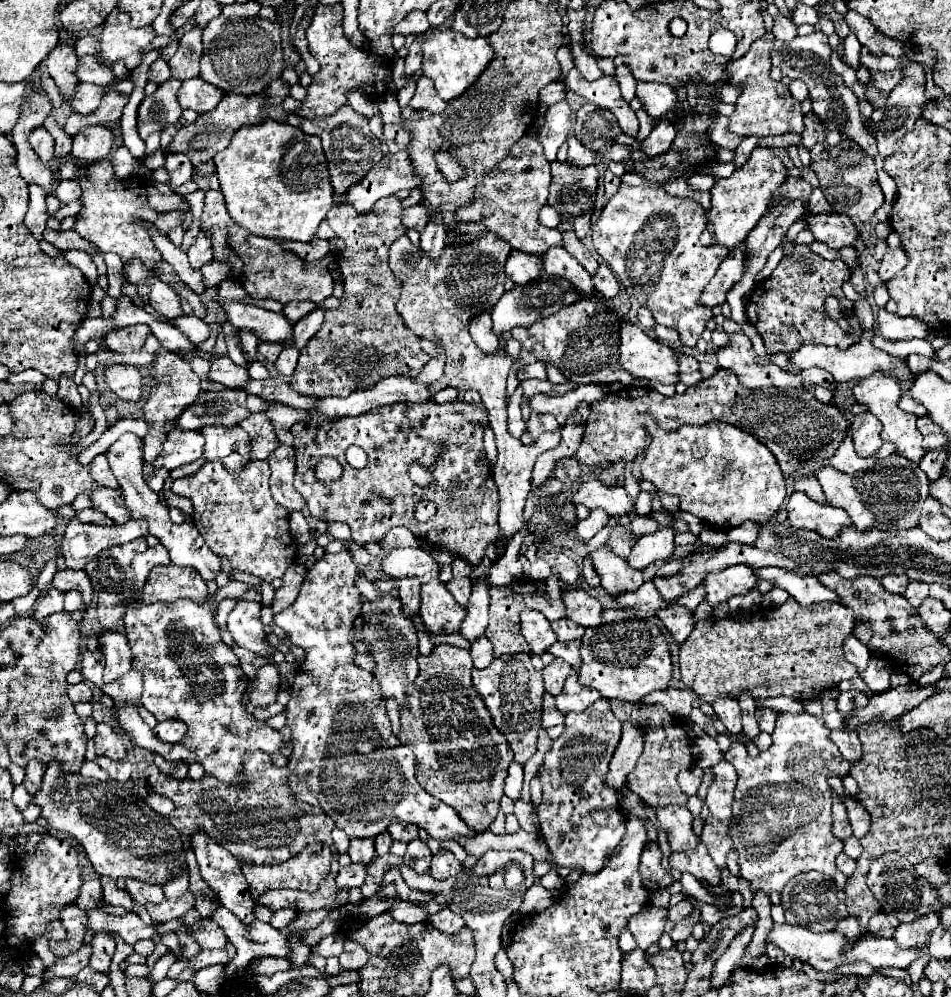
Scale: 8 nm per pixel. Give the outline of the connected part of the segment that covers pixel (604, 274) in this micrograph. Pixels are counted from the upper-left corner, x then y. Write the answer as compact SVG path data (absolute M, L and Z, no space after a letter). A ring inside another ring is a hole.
M600 265L600 267L598 267L598 271L596 271L594 277L592 277L592 283L594 283L594 289L596 289L602 297L606 297L606 299L616 297L618 291L620 291L620 283L618 283L616 275L610 271L608 265Z

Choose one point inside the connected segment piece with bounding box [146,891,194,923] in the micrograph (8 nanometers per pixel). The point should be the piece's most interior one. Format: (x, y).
(161, 912)

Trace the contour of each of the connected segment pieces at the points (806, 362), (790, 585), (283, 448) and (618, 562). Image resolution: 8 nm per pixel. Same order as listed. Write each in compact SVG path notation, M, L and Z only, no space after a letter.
M862 335L862 339L856 345L848 347L846 351L842 351L838 347L826 347L826 345L804 345L794 355L790 355L790 361L792 361L792 365L800 367L802 371L818 365L818 367L830 371L830 375L834 377L836 383L858 381L858 379L864 379L866 375L872 375L874 371L882 371L886 375L894 375L898 381L910 381L910 383L918 377L918 373L910 371L910 367L908 367L908 363L904 359L892 357L892 355L888 355L888 353L872 347L868 335Z
M764 567L764 569L754 569L760 579L774 581L776 587L786 589L800 605L812 605L812 603L838 603L838 595L830 591L828 587L822 587L816 577L800 577L796 573L778 569L778 567Z
M278 445L278 449L270 455L270 489L272 497L278 505L286 507L288 511L302 511L304 499L298 495L298 491L292 487L294 473L296 473L296 459L294 449L290 445Z
M606 547L594 551L592 559L594 559L596 571L602 579L600 585L604 587L604 591L610 597L620 595L622 591L638 591L638 587L644 583L642 571L632 569L624 559L620 559Z

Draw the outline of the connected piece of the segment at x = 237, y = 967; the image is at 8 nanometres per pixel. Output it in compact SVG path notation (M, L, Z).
M220 907L212 917L224 931L228 941L236 947L236 957L226 965L228 977L242 977L246 963L256 955L270 955L270 957L290 957L288 949L288 933L274 929L270 923L254 921L250 925L242 923L234 913Z

